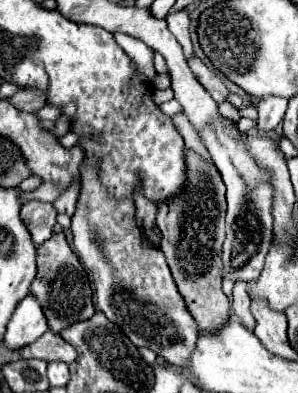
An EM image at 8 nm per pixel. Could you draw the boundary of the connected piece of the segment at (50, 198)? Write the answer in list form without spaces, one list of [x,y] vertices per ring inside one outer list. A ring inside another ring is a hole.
[[[42,182],[36,190],[32,192],[20,192],[20,202],[30,202],[30,200],[40,200],[40,202],[54,202],[64,190],[52,182]]]

